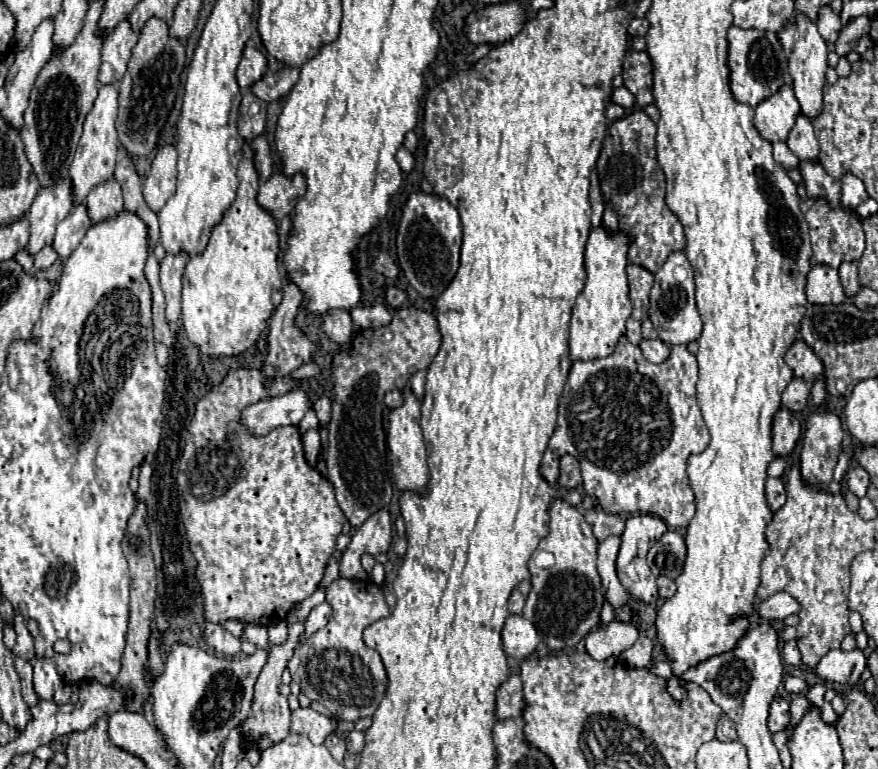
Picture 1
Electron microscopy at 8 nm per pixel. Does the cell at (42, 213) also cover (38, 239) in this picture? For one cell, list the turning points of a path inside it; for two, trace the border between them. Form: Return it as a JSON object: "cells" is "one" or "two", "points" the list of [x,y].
{"cells":"one","points":[[34,221]]}

